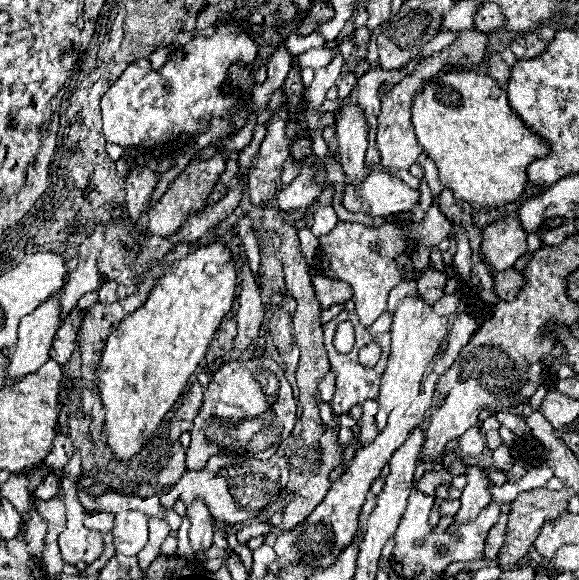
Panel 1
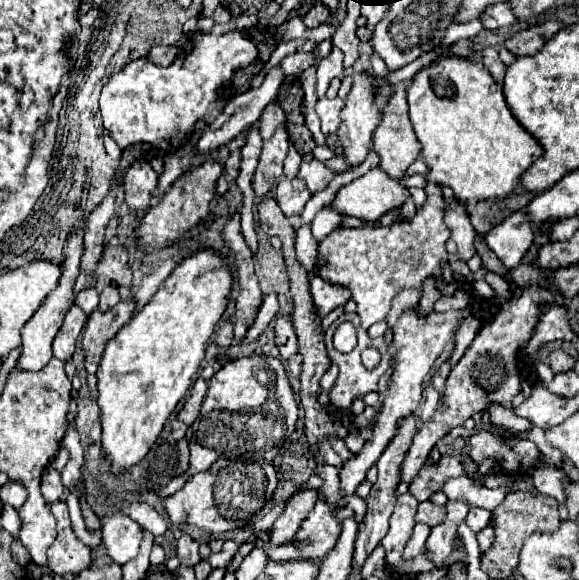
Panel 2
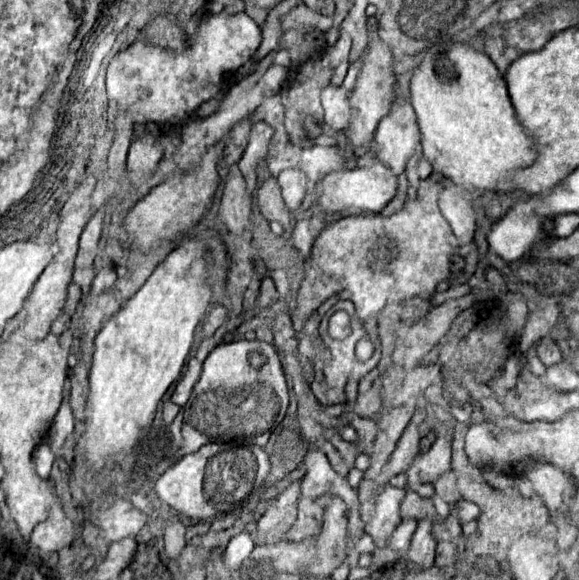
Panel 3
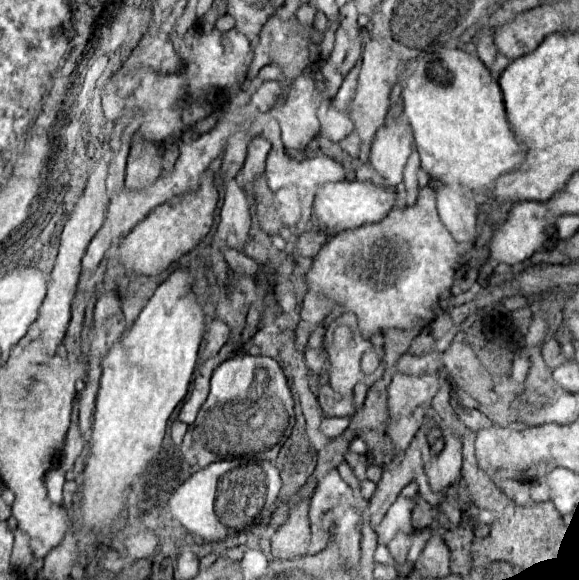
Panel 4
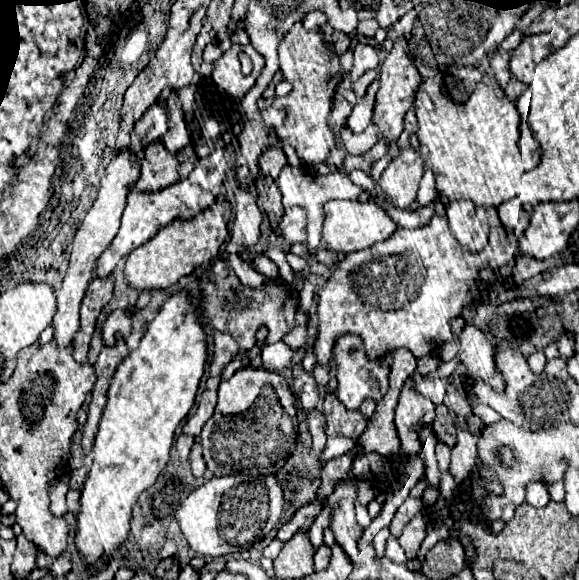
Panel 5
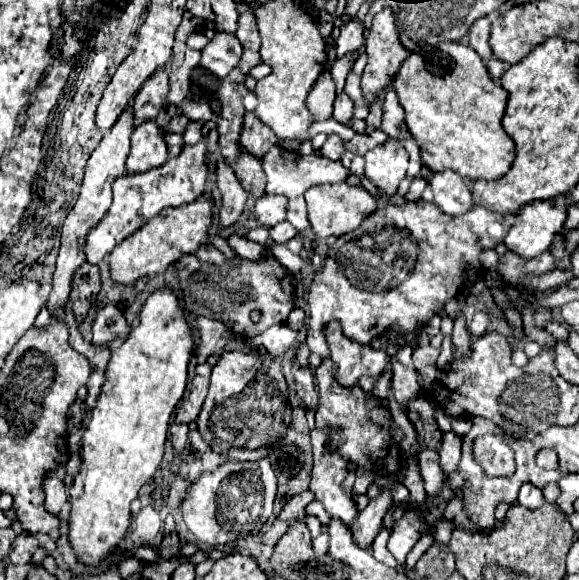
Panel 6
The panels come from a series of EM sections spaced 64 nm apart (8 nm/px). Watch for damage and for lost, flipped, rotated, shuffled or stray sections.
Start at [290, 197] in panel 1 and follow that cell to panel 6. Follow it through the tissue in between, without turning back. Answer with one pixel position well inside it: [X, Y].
[269, 210]

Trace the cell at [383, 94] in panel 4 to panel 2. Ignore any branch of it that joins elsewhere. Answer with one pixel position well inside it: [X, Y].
[362, 113]

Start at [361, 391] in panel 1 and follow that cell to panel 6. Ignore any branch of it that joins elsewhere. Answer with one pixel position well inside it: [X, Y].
[354, 361]

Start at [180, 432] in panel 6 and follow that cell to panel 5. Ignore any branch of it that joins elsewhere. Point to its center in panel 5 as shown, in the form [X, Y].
[184, 443]

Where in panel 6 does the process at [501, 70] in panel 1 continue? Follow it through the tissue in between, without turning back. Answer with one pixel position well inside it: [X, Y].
[479, 33]

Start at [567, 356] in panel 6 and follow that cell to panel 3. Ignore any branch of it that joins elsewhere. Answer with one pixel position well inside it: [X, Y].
[562, 375]

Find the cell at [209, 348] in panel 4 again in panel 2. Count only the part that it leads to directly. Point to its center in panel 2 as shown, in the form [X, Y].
[226, 336]

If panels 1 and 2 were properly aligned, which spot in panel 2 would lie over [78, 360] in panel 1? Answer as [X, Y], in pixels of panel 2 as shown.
[80, 361]

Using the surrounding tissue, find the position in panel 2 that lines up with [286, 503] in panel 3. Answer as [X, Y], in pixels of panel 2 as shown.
[298, 517]

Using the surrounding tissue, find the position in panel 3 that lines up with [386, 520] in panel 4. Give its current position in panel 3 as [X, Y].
[374, 510]

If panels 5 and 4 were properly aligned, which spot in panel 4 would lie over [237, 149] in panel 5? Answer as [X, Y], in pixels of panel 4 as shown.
[222, 134]

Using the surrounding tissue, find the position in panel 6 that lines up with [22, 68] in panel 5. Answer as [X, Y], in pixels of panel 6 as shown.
[5, 60]

